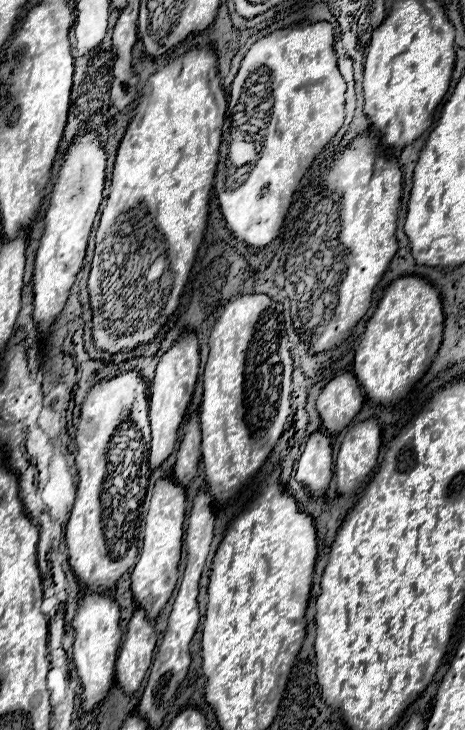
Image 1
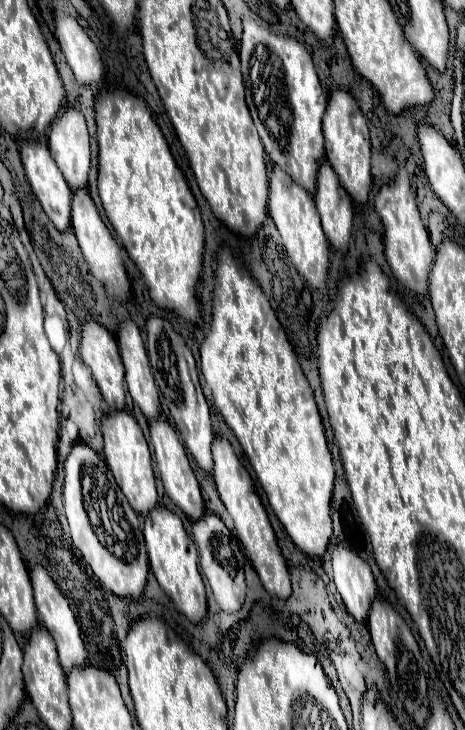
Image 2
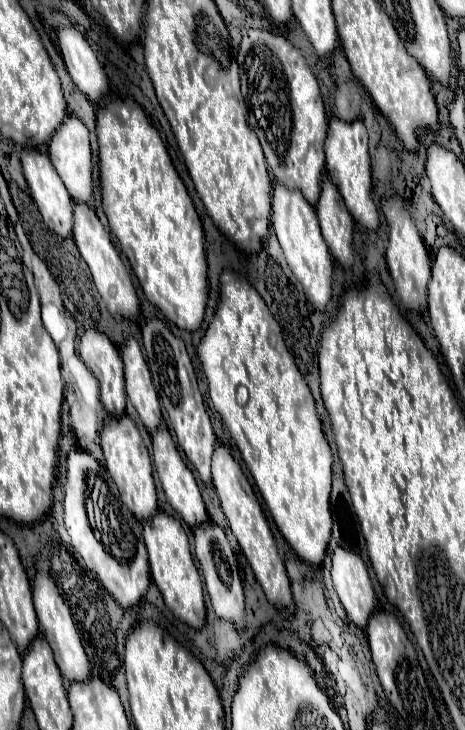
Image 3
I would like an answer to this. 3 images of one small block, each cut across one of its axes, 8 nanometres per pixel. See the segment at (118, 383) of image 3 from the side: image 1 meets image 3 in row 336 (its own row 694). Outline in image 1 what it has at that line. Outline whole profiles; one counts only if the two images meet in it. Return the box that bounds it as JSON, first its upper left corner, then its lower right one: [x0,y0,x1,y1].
[72,594,122,712]

